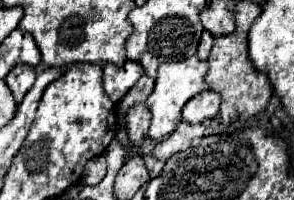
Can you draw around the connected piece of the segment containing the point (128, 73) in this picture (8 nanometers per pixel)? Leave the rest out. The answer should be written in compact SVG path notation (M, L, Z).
M127 60L123 68L105 64L103 66L103 90L113 102L119 102L141 76L143 76L143 70L141 70L141 64L137 62Z

